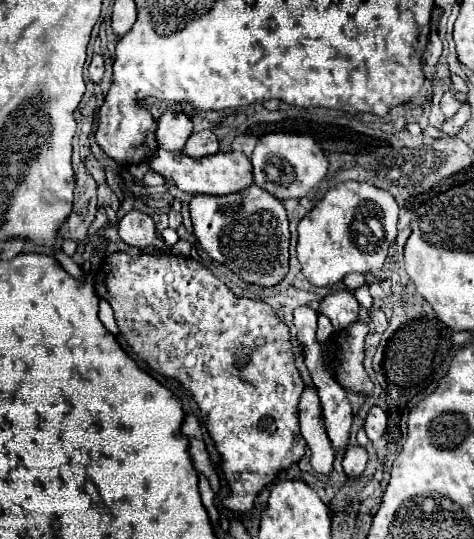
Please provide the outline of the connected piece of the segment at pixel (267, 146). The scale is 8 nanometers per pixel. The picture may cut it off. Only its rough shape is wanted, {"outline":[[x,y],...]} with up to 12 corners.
{"outline":[[266,134],[254,184],[282,202],[304,198],[328,172],[306,134]]}

